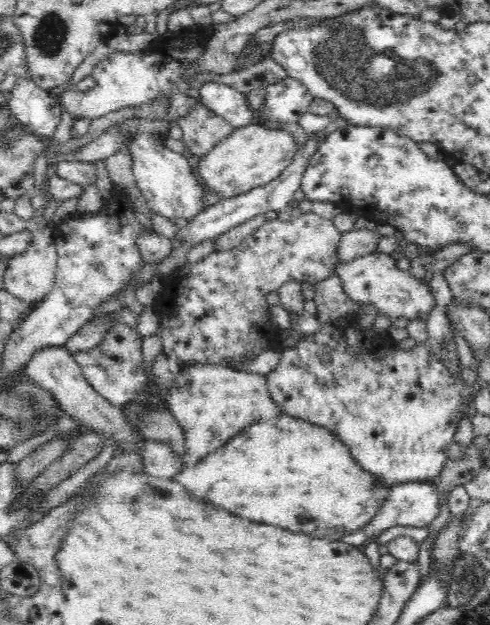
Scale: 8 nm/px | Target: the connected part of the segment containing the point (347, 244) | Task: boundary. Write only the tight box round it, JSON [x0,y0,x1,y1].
[338,228,382,262]

